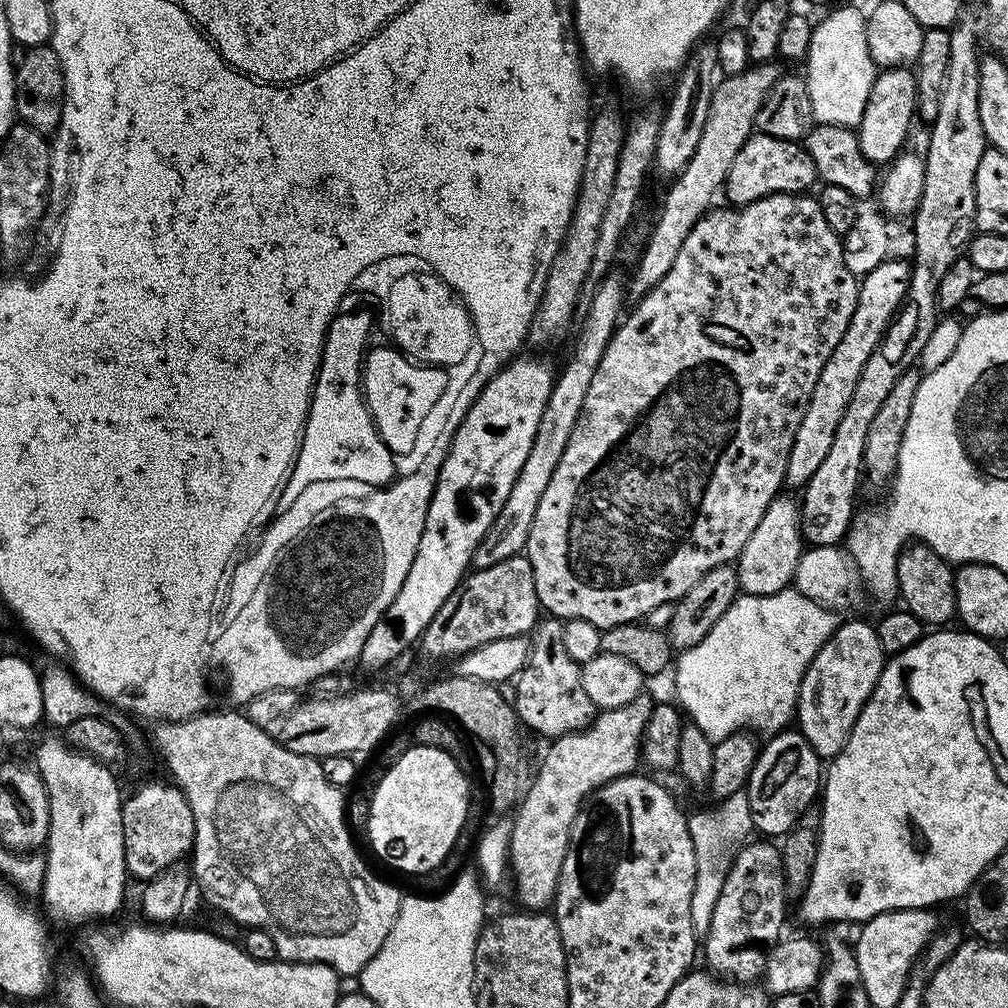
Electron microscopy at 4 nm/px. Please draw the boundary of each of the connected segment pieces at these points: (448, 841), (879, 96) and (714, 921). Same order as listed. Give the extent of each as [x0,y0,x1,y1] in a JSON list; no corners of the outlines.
[[368,746,468,872],[858,67,916,166],[702,838,784,982]]

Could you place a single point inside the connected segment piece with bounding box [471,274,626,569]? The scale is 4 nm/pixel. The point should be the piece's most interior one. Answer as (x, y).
(508, 534)

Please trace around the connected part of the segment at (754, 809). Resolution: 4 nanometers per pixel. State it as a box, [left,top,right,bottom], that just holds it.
[746,730,822,838]

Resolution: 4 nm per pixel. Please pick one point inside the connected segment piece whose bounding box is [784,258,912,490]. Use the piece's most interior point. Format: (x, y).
(882, 290)

